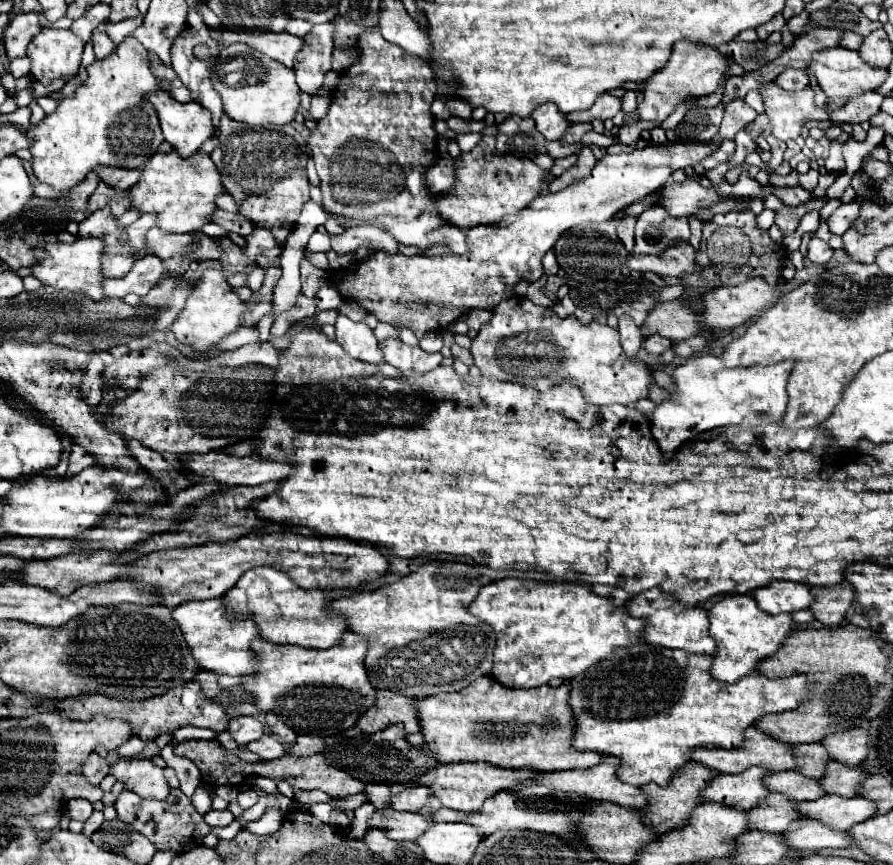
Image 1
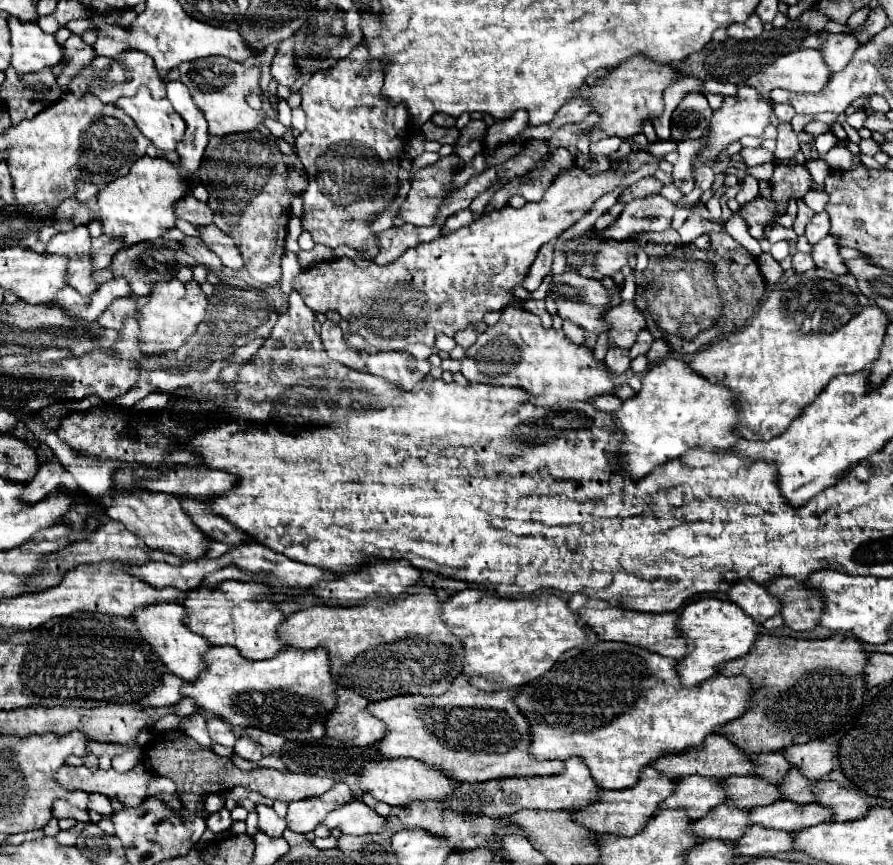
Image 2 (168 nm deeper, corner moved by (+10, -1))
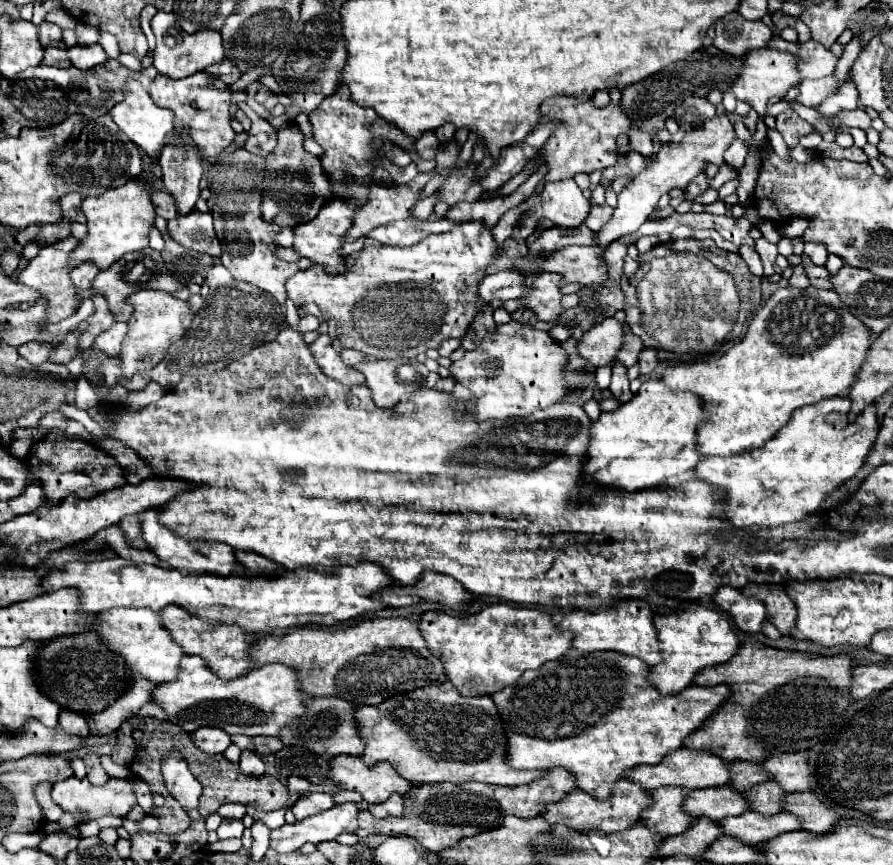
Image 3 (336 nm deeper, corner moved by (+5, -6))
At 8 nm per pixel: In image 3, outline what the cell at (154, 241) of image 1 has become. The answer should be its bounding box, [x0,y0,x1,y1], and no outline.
[93,263,133,321]

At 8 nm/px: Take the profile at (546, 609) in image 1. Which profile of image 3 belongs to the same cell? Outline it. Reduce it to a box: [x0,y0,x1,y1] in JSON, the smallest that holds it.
[421,603,573,697]

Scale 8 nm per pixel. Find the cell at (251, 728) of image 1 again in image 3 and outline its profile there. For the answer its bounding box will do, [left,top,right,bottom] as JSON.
[191,727,231,755]

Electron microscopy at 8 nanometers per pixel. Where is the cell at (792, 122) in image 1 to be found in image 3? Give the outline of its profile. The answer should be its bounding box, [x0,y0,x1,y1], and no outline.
[595,101,749,247]

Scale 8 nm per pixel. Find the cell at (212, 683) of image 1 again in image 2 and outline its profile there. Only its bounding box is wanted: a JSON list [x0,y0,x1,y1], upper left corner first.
[138,674,182,706]

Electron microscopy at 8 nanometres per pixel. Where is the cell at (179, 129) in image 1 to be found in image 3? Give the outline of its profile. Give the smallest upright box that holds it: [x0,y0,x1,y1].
[109,81,175,163]

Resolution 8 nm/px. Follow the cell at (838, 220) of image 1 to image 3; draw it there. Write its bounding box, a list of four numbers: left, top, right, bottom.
[805,241,829,265]

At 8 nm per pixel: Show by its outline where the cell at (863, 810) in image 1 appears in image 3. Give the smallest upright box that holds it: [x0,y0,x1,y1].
[721,811,803,845]

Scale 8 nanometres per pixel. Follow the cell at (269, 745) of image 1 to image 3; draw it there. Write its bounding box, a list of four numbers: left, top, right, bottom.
[239,751,265,777]

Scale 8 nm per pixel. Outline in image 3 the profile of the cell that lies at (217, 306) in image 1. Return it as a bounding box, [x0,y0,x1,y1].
[121,289,195,379]

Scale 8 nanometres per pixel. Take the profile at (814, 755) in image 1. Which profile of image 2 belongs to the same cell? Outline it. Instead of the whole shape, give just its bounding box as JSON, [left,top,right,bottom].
[750,752,790,784]

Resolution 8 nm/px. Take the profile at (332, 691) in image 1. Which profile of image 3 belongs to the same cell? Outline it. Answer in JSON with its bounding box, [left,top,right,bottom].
[153,655,305,737]

